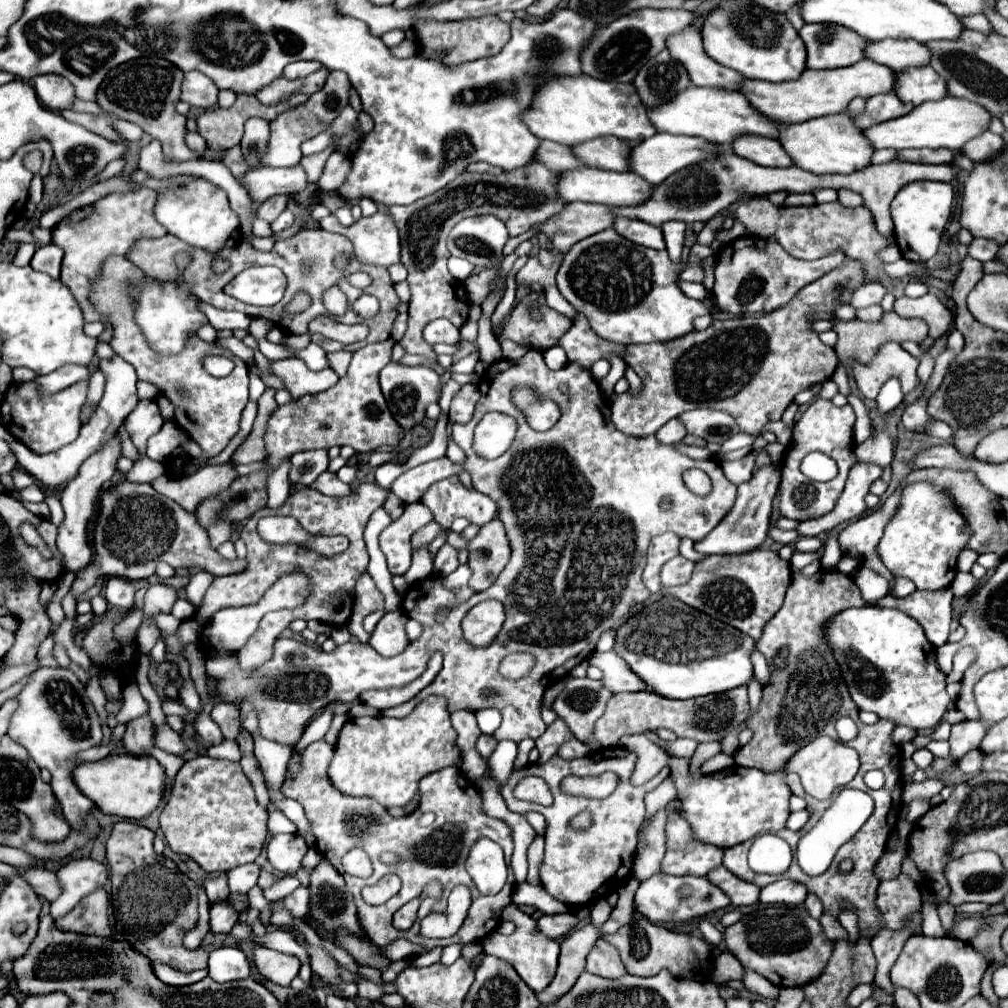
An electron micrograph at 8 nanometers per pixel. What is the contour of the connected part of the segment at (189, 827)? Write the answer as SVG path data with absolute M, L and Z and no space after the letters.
M209 755L185 761L185 765L179 769L159 823L171 851L191 857L205 871L231 871L233 867L253 863L267 843L267 809L257 803L241 765L237 761L213 759Z

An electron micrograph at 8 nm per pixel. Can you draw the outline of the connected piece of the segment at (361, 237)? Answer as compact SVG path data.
M375 213L373 217L361 217L355 225L343 227L329 215L319 221L325 231L345 235L353 247L355 257L363 263L389 267L399 261L399 233L387 213Z

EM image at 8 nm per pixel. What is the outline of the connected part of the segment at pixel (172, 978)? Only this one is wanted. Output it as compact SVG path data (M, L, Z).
M151 961L151 965L153 965L155 975L157 975L157 977L159 977L163 983L173 985L173 987L191 985L191 983L197 983L197 981L201 981L203 977L207 977L207 971L205 971L205 969L203 969L203 971L181 973L181 971L175 971L173 967L167 967L167 965L163 965L163 963L155 963L155 961Z

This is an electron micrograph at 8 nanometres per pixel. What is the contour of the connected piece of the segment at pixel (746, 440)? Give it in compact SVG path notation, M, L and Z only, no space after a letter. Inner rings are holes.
M737 433L737 435L733 435L733 437L729 437L729 439L723 443L723 447L721 447L721 451L717 453L717 457L719 457L721 453L725 453L725 451L733 451L733 449L741 449L741 447L751 447L757 437L759 437L759 435L747 435L747 433Z

